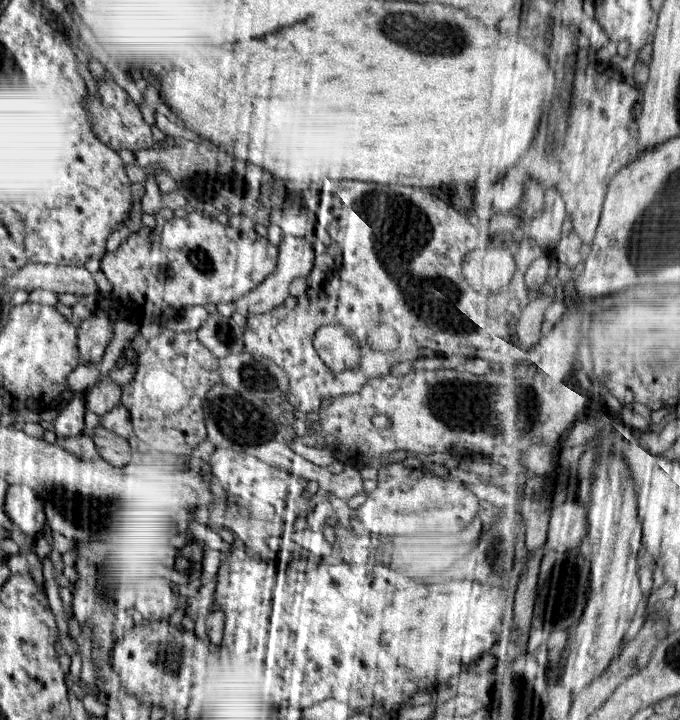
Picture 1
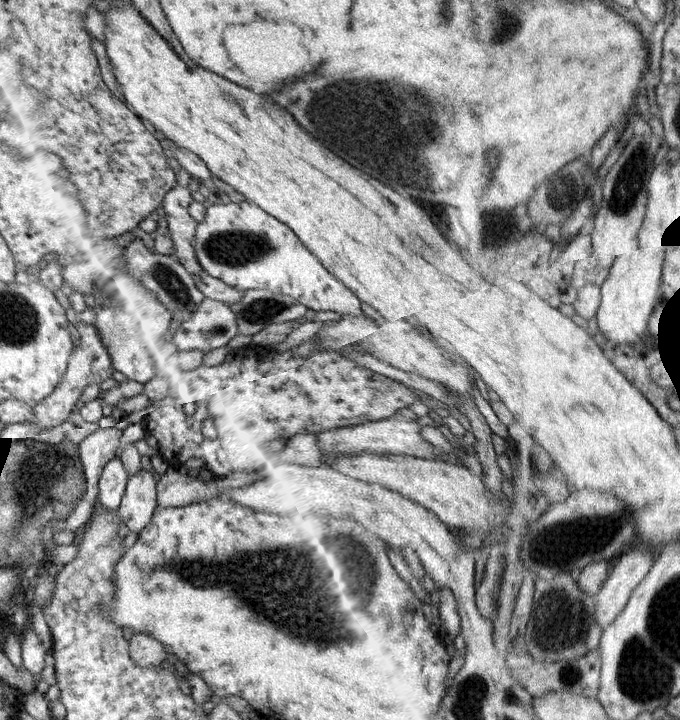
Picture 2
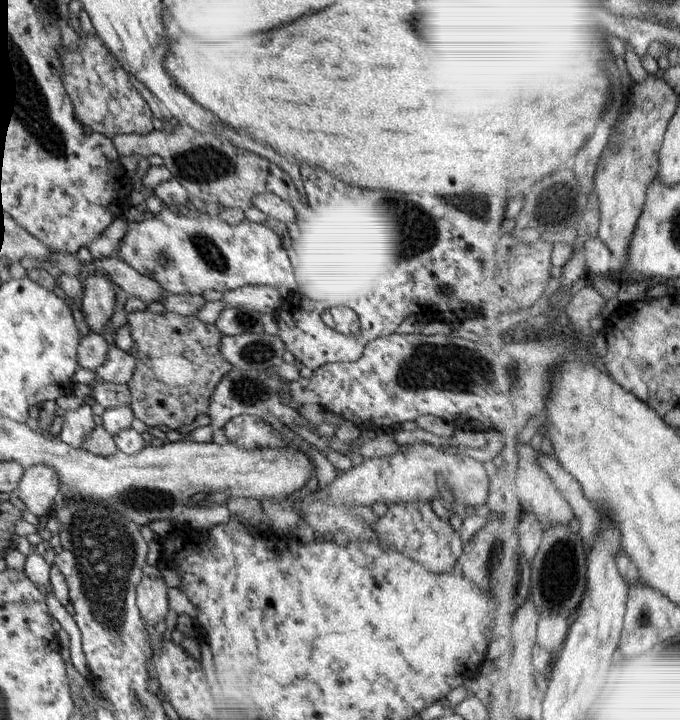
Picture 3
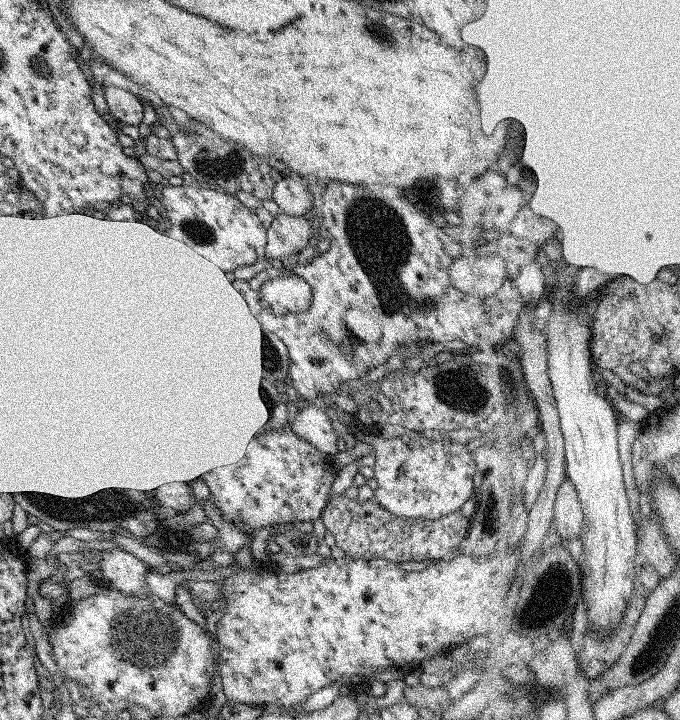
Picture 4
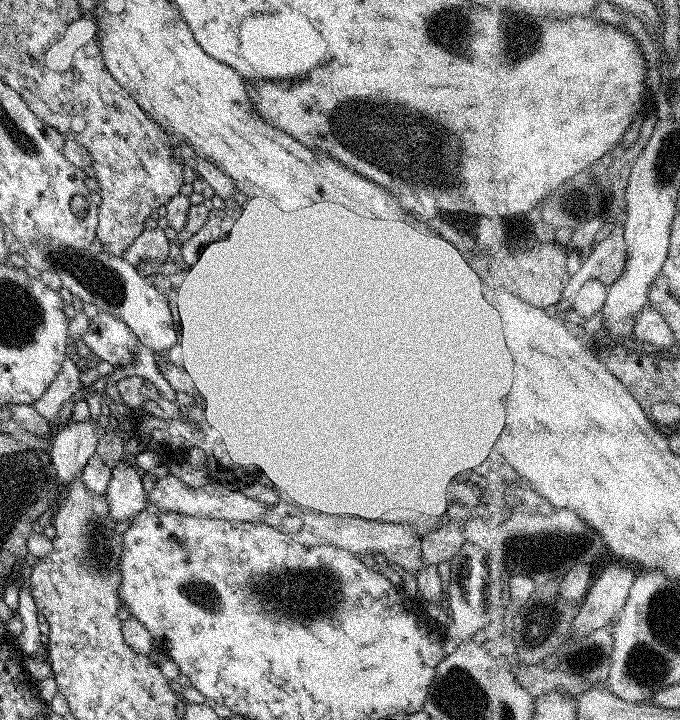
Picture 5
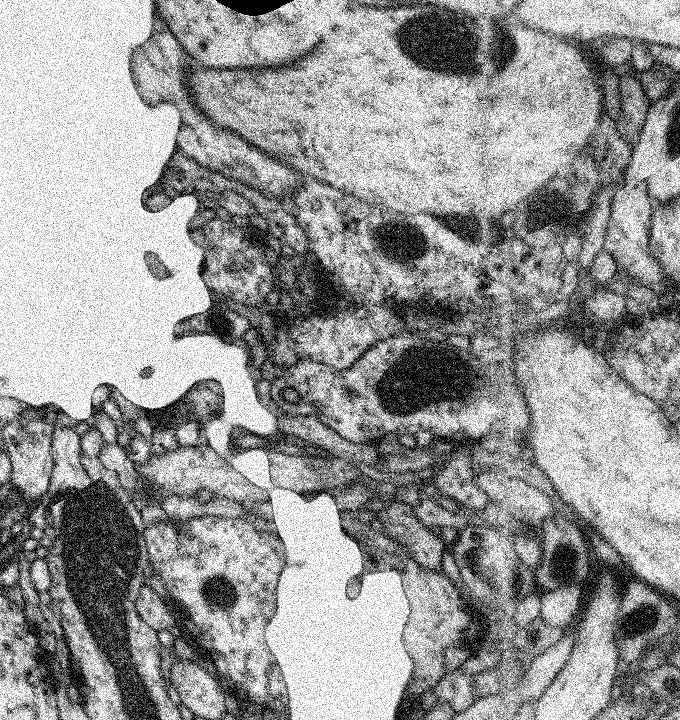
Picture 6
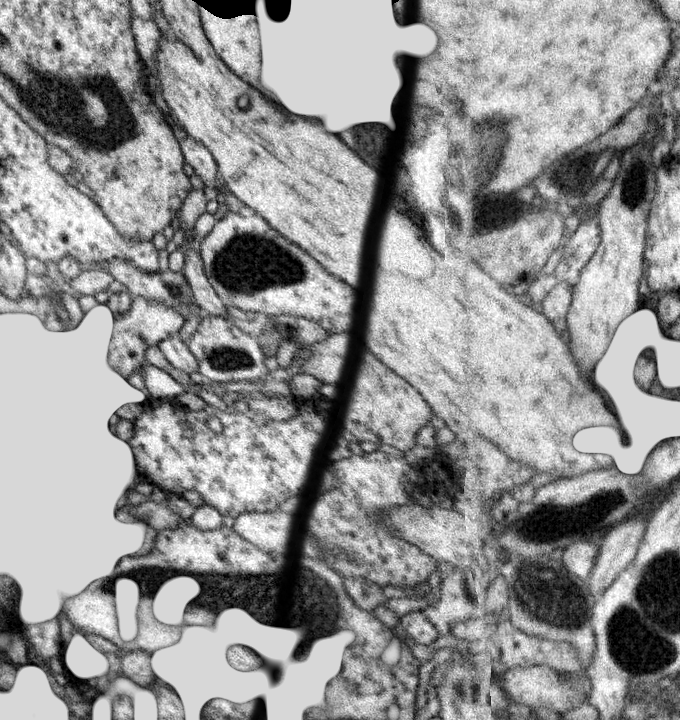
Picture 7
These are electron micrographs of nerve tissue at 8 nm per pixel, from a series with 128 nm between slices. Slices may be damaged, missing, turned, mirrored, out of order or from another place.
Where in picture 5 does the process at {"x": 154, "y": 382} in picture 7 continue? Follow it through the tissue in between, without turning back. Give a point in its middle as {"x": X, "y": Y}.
{"x": 111, "y": 341}

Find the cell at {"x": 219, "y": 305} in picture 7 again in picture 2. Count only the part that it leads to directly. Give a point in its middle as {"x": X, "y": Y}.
{"x": 181, "y": 224}

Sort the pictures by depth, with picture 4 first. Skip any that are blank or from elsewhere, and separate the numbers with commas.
4, 1, 3, 6, 5, 2, 7

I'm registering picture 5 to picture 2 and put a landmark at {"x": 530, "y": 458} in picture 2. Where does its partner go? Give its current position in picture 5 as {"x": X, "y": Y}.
{"x": 502, "y": 478}

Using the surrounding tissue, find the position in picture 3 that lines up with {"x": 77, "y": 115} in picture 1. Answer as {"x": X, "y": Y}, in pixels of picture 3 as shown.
{"x": 78, "y": 102}

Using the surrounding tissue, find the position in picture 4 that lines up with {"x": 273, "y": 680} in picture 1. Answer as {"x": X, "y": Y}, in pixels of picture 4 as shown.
{"x": 265, "y": 679}

